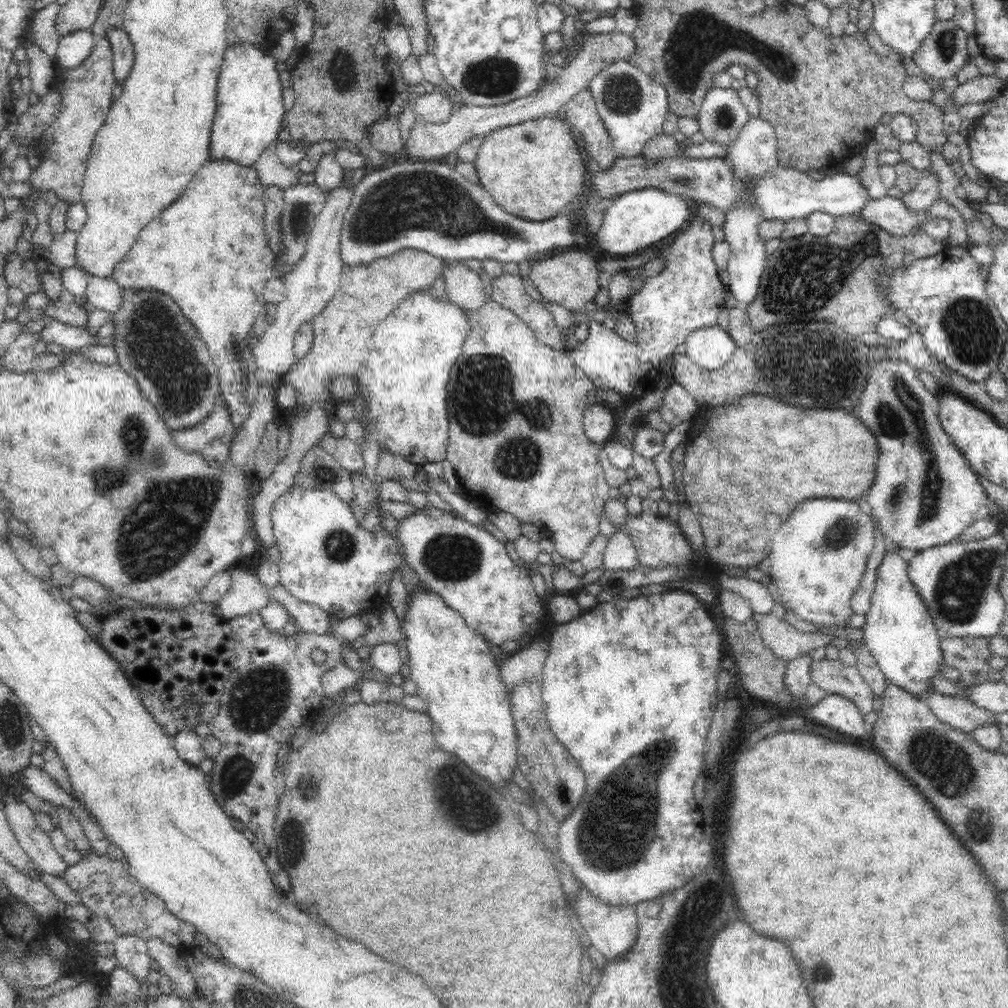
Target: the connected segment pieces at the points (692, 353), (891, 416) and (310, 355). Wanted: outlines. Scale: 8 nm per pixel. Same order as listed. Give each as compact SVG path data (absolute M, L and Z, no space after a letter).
M718 324L690 332L683 344L692 362L707 371L724 366L736 347L730 335Z
M894 357L872 363L858 402L860 418L878 444L876 478L868 490L866 500L872 508L875 522L885 536L887 546L895 544L904 560L910 560L921 550L948 544L977 520L986 519L989 512L989 501L979 484L979 478L939 421L935 408L937 397L928 393L916 375L914 367Z
M404 249L397 252L398 256L389 258L388 260L376 260L374 264L370 266L354 266L354 267L342 267L341 281L339 289L336 291L334 298L326 305L326 308L322 309L318 316L315 316L309 323L313 327L313 342L310 346L310 350L306 352L306 356L300 361L296 361L288 372L282 374L280 379L284 384L289 384L295 391L295 404L279 412L277 419L279 422L286 421L288 429L291 428L291 422L309 406L318 403L324 413L326 413L326 419L328 424L336 417L337 403L332 402L330 398L330 392L328 392L328 386L330 386L330 380L334 376L354 376L358 372L358 368L364 365L368 356L366 350L368 350L369 340L374 332L374 329L385 320L387 316L400 304L401 300L404 300L406 296L430 288L434 281L443 274L443 260L435 258L424 251L415 251L412 249Z

